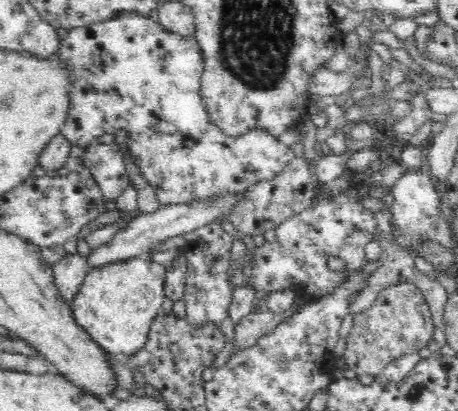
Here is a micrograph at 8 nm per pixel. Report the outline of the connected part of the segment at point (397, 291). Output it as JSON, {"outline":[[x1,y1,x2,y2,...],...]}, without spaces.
{"outline":[[412,283,390,284,377,292,368,308,354,314,344,356,348,369,358,375,370,374,376,377,394,359,426,348,434,329,435,324,424,293]]}

